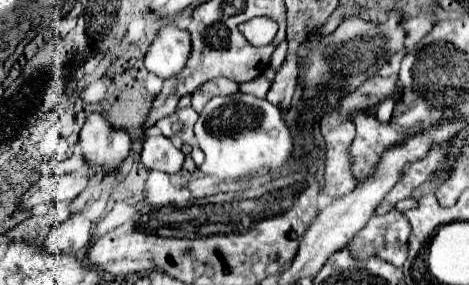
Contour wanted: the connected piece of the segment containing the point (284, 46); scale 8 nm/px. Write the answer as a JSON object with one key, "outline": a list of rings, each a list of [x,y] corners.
{"outline":[[[282,41],[282,43],[276,47],[276,51],[274,51],[272,59],[270,59],[270,67],[272,67],[274,71],[278,71],[278,69],[282,67],[282,63],[284,63],[284,59],[286,59],[286,51],[288,51],[288,43]]]}

